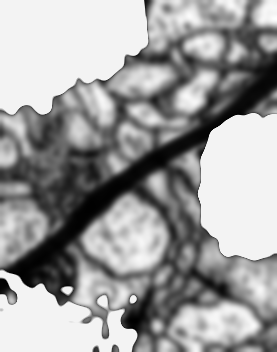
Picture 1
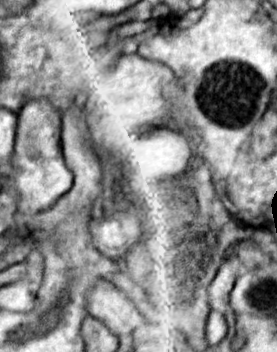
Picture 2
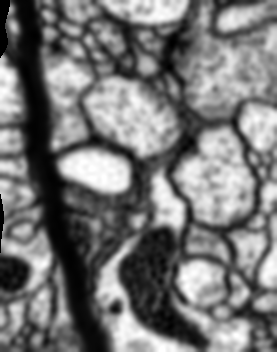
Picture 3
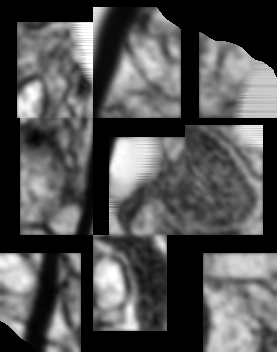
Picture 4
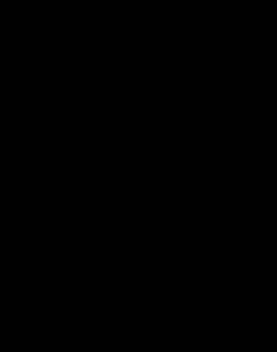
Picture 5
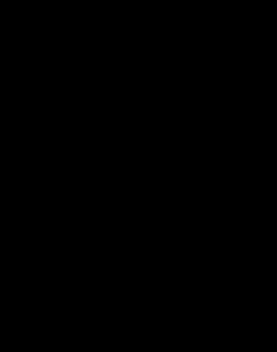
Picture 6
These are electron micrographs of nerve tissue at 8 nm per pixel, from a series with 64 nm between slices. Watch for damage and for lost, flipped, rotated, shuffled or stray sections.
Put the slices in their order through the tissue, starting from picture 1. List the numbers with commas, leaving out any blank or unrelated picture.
1, 2, 4, 3

